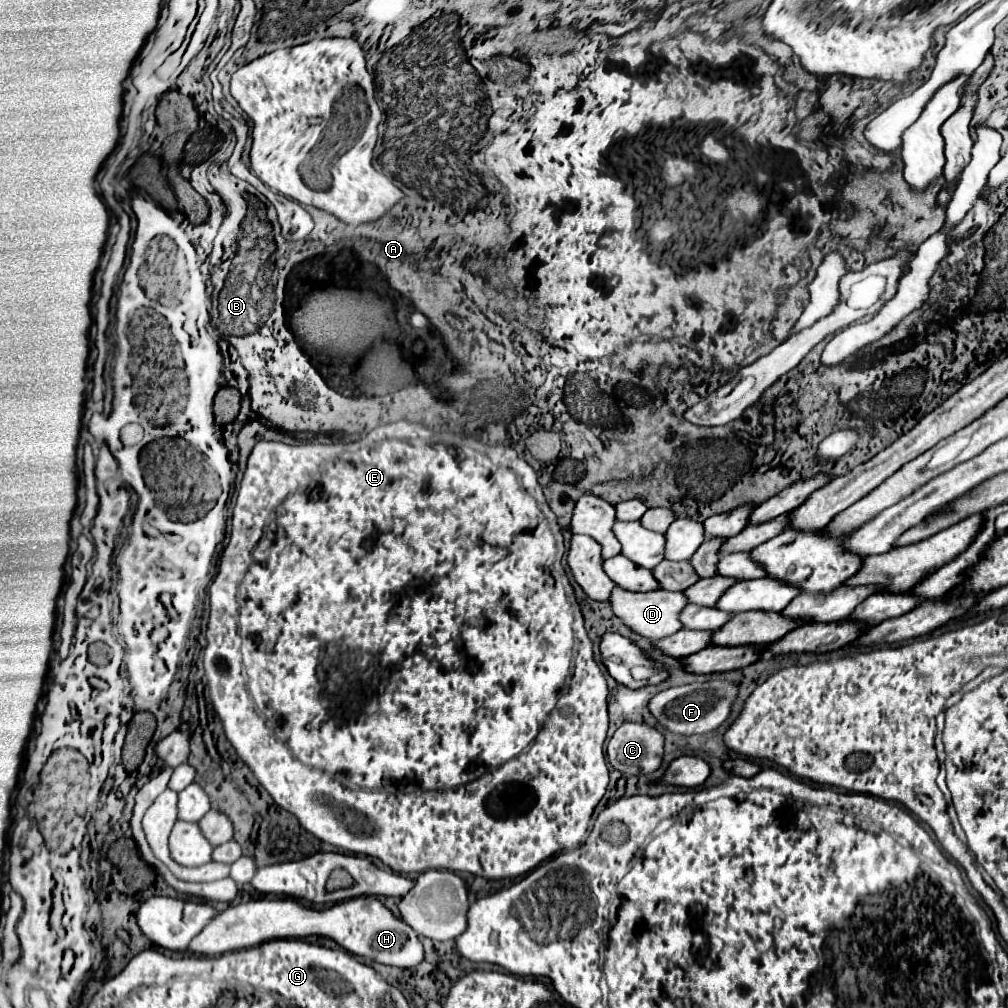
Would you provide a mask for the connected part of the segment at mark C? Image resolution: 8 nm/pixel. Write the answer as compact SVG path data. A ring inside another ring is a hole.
M626 722L610 738L606 754L622 774L652 774L662 766L664 736L650 724Z

